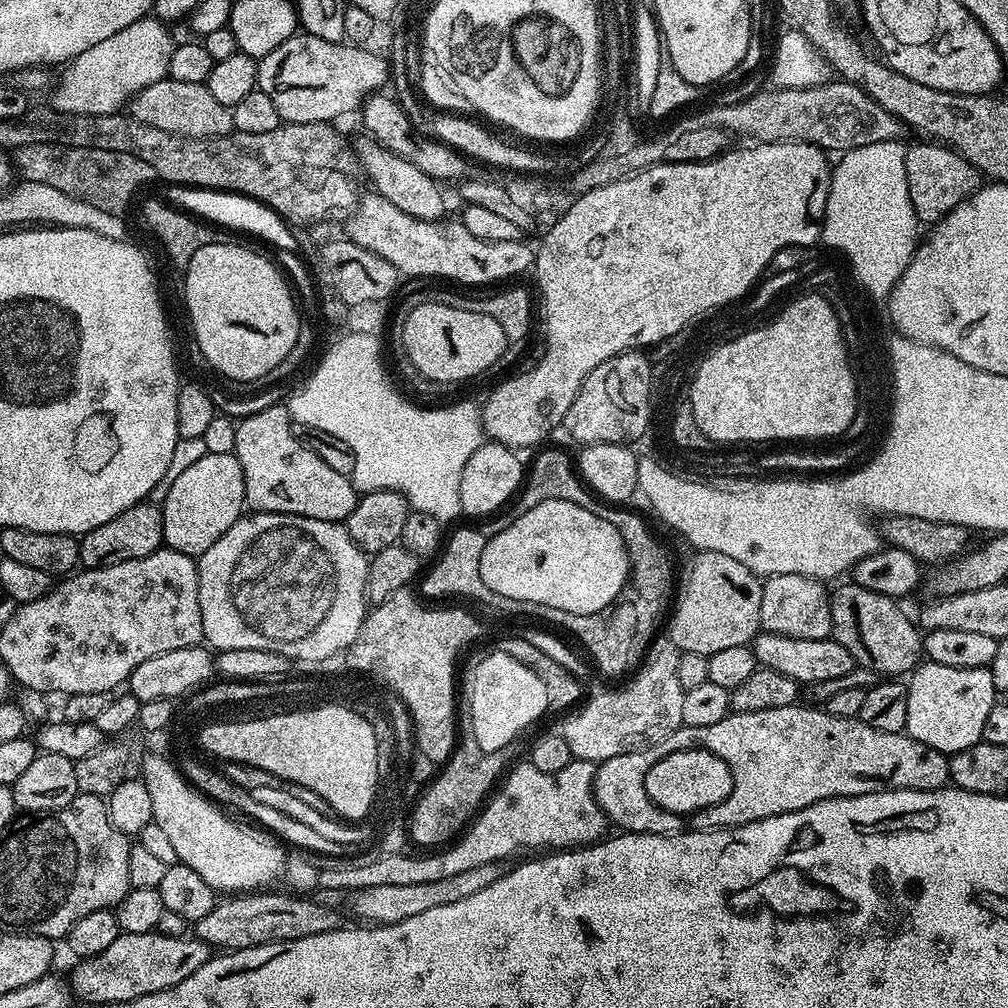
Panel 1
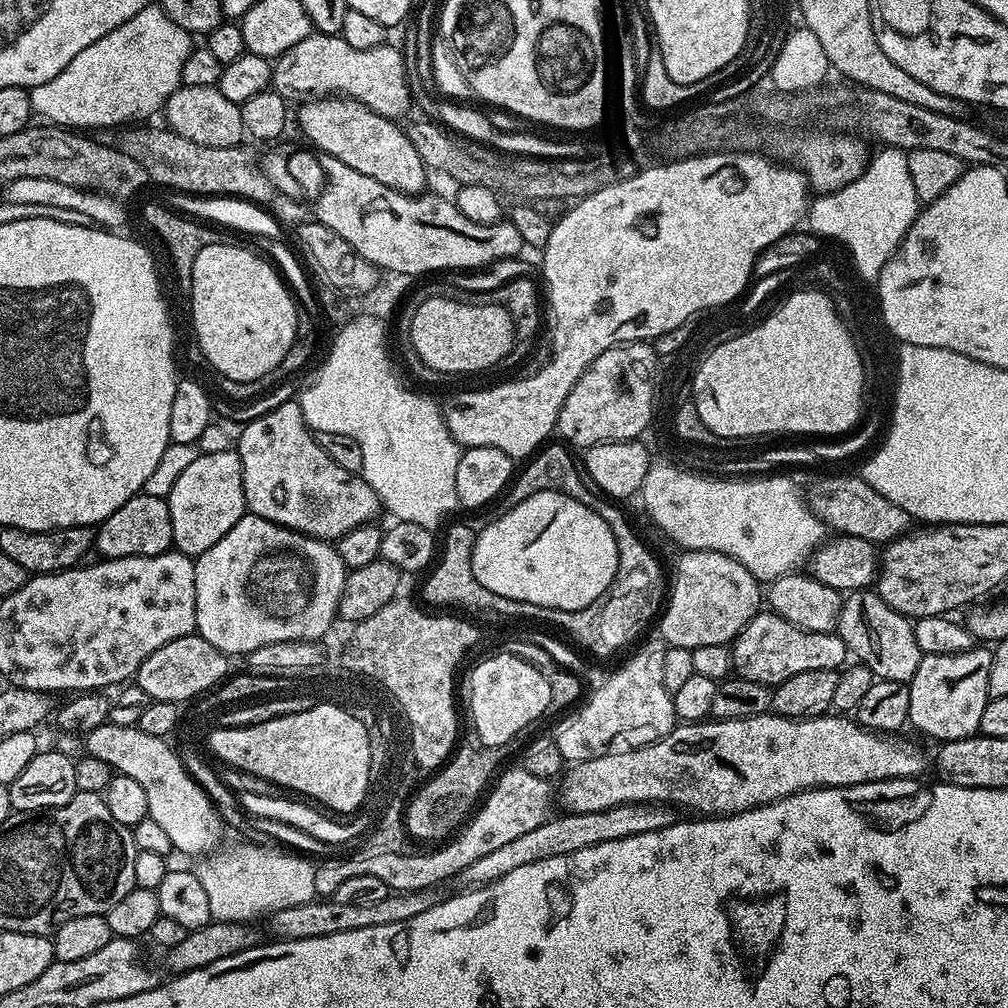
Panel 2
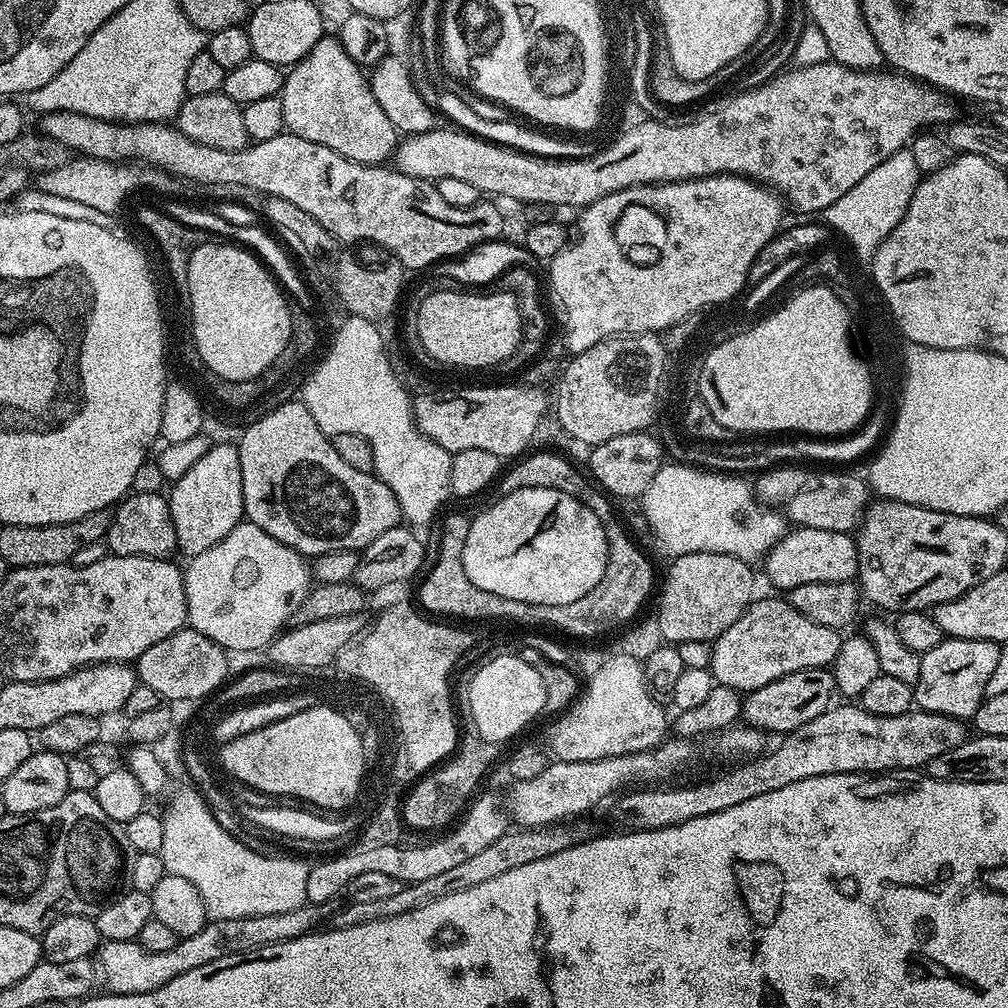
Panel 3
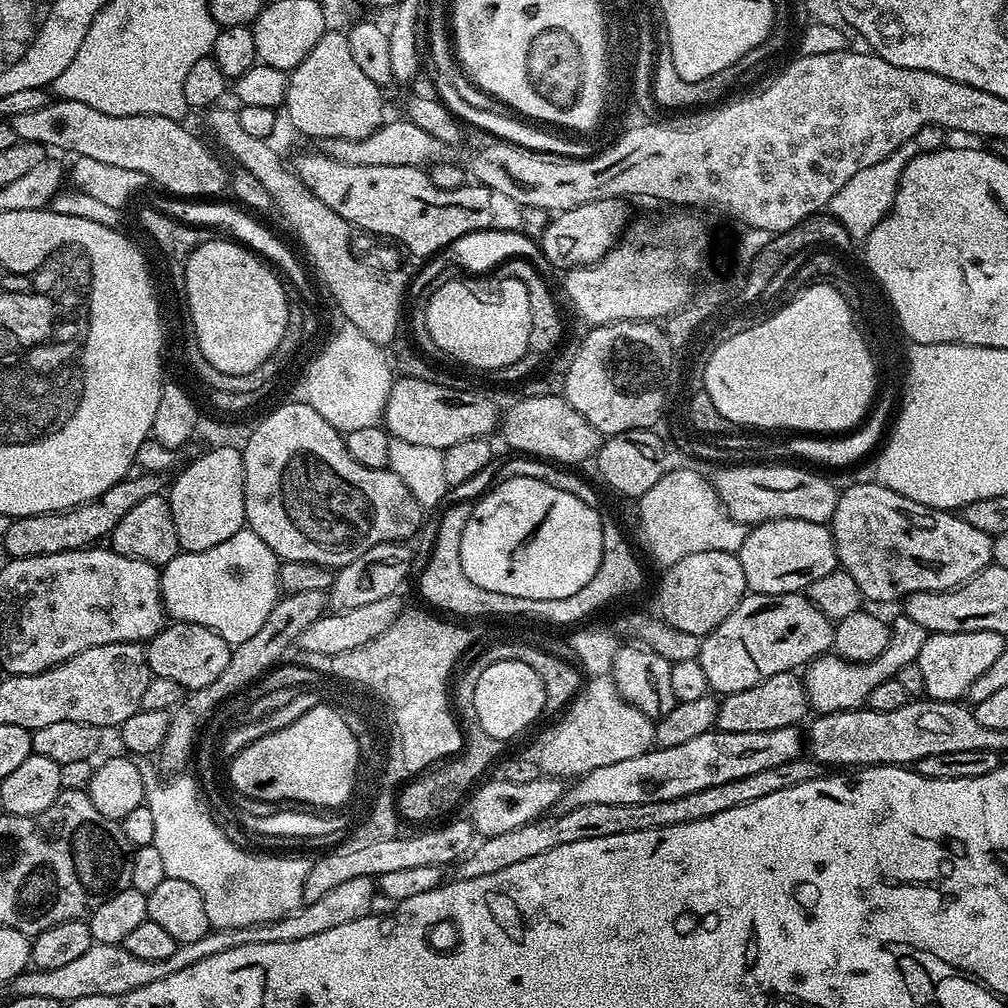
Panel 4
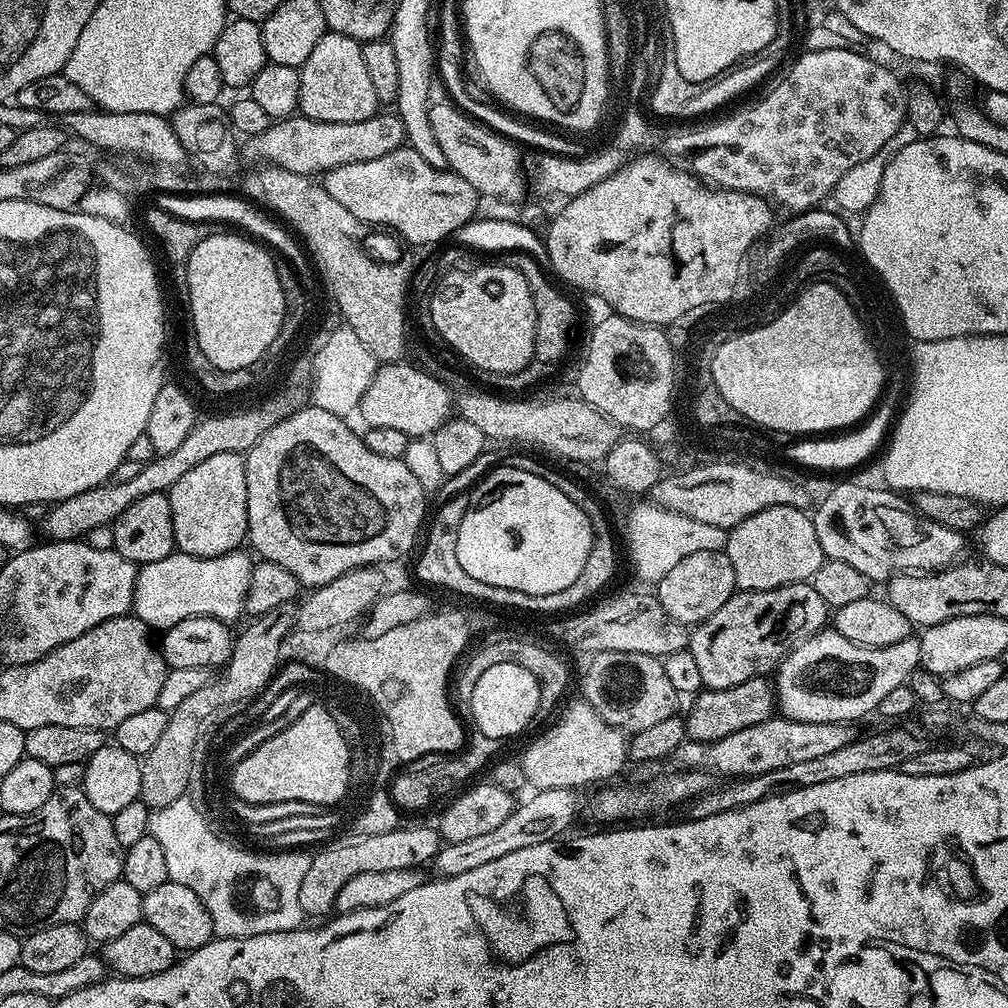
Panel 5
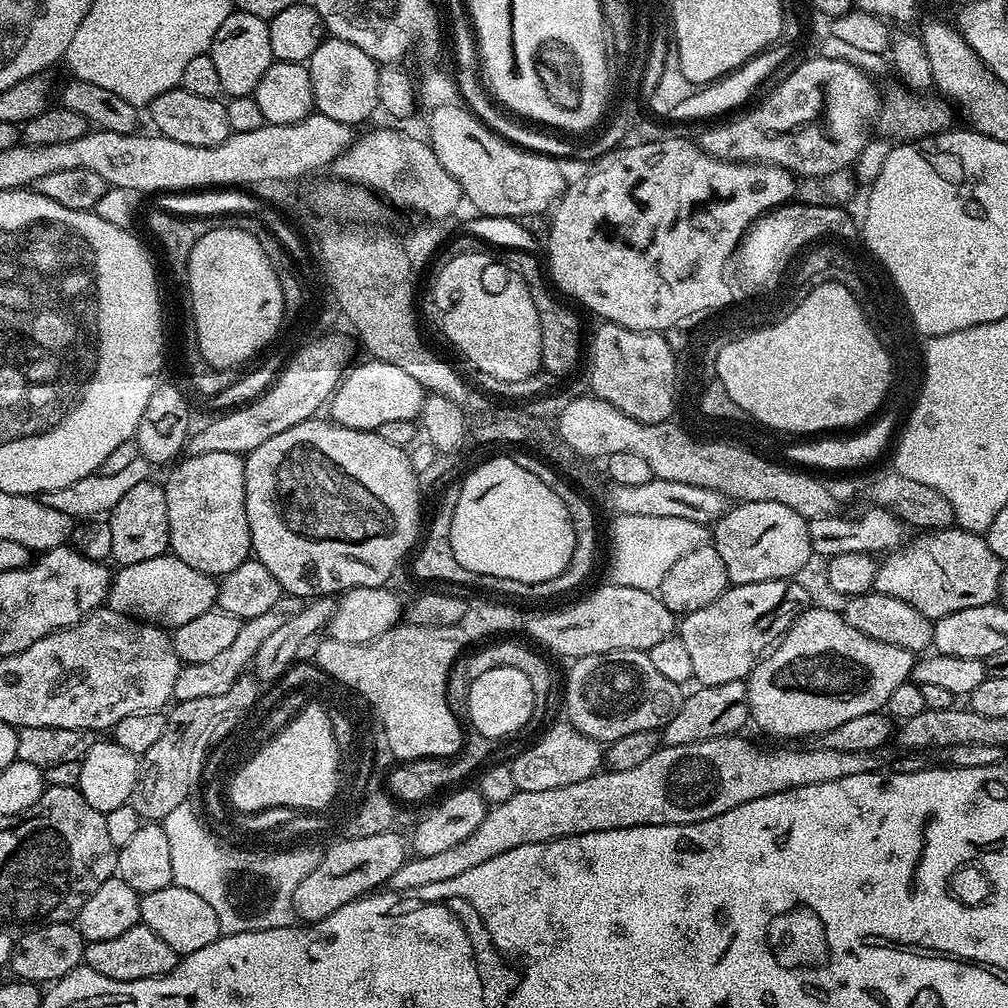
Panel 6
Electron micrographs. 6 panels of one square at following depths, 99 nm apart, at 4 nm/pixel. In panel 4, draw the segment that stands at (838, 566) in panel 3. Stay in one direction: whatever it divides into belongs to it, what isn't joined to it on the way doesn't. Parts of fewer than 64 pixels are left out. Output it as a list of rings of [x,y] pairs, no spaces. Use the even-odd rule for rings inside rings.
[[[778,518],[749,527],[738,555],[742,574],[746,574],[748,592],[771,596],[804,592],[810,582],[838,568],[831,527],[818,522],[802,522],[802,518]]]

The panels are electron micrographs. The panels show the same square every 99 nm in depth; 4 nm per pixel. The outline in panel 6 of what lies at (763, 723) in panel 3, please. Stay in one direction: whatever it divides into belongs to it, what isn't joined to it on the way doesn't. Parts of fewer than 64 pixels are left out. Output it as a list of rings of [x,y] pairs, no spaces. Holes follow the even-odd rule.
[[[743,680],[726,682],[725,684],[714,684],[711,686],[700,686],[683,697],[680,702],[680,712],[666,722],[660,732],[660,743],[663,746],[686,746],[690,742],[706,742],[710,738],[722,738],[723,736],[735,736],[743,733],[744,727],[749,727],[750,713],[748,710],[748,685]]]

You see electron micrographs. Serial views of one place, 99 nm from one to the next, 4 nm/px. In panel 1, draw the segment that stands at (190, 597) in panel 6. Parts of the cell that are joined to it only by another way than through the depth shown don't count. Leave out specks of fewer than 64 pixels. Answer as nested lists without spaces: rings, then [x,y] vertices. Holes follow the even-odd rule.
[[[249,511],[247,514],[241,515],[240,519],[234,522],[234,526],[230,526],[230,530],[226,530],[226,534],[222,534],[222,538],[218,538],[218,542],[214,542],[214,546],[210,546],[210,550],[206,550],[198,558],[198,571],[200,573],[198,598],[202,610],[204,640],[216,650],[281,652],[283,656],[288,657],[293,662],[298,662],[302,658],[323,658],[331,650],[339,650],[340,644],[347,644],[350,647],[354,638],[358,638],[358,630],[362,630],[362,622],[370,608],[367,598],[369,567],[369,557],[356,545],[354,538],[350,538],[347,527],[343,523],[335,520],[306,518],[298,514]]]

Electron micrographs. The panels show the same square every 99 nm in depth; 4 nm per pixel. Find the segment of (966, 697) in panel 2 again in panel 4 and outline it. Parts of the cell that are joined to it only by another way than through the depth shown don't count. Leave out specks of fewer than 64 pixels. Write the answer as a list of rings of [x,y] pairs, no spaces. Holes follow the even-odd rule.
[[[994,630],[969,632],[933,632],[922,642],[916,665],[922,670],[925,688],[923,695],[930,700],[959,701],[967,697],[970,686],[994,666],[998,654],[1006,651],[1006,637]]]

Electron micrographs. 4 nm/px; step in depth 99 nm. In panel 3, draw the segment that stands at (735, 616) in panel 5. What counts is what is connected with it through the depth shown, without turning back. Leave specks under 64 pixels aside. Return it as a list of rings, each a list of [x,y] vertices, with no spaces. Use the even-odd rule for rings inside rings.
[[[753,599],[751,606],[716,640],[711,641],[710,671],[716,684],[735,688],[741,694],[758,690],[774,678],[811,668],[828,668],[840,649],[842,636],[837,629],[810,622],[806,614],[794,610],[787,599]]]

